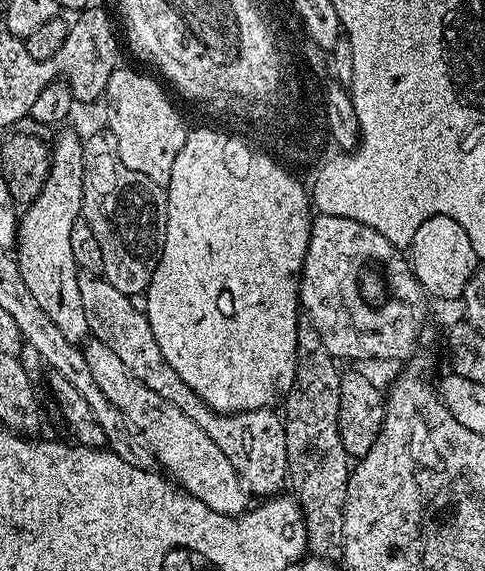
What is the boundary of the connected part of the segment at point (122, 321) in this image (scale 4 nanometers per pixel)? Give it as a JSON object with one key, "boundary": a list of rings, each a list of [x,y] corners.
{"boundary":[[[78,273],[77,283],[83,296],[83,312],[87,316],[89,334],[119,356],[131,377],[151,388],[156,395],[163,396],[168,403],[175,404],[184,416],[199,425],[208,439],[227,456],[241,481],[254,495],[280,495],[289,469],[282,415],[272,414],[274,411],[269,408],[245,410],[241,414],[219,414],[212,410],[202,398],[191,392],[191,388],[187,388],[187,384],[183,384],[183,380],[179,380],[179,372],[167,364],[163,352],[159,352],[155,332],[151,332],[151,324],[145,319],[145,312],[136,310],[129,295],[119,292],[119,288],[111,288],[109,281],[101,274]]]}

